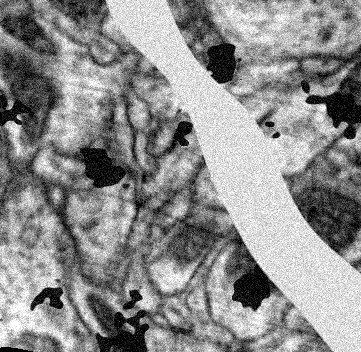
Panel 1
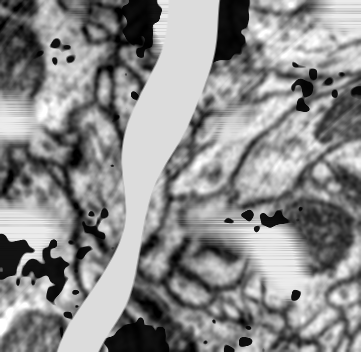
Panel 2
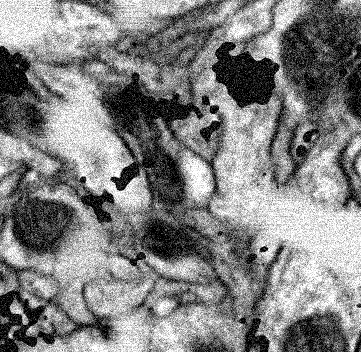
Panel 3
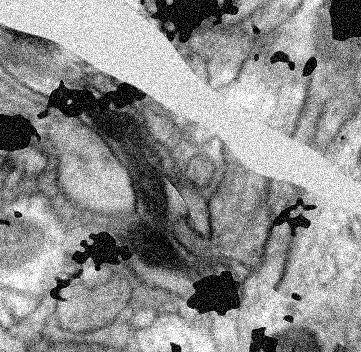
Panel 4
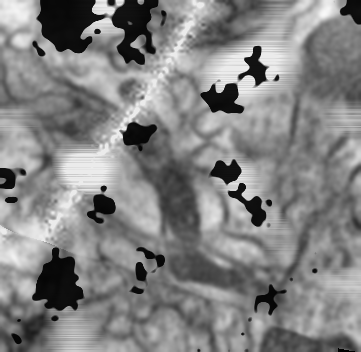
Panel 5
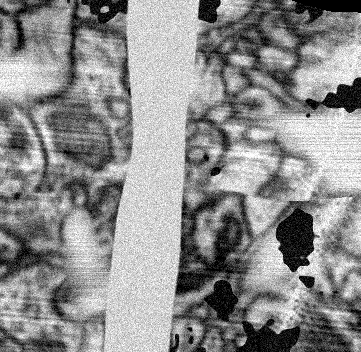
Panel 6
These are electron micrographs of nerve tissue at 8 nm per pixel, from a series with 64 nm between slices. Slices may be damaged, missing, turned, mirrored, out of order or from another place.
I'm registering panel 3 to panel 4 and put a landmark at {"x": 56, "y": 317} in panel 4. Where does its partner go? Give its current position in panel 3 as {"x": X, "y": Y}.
{"x": 83, "y": 300}

